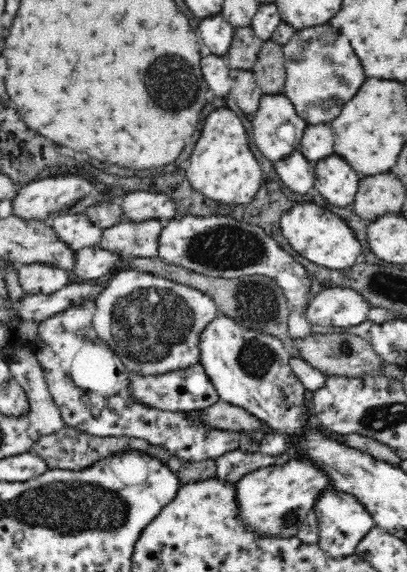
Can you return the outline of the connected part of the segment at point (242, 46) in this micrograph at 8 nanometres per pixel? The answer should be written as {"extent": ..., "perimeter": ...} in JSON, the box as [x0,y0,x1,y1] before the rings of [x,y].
{"extent":[225,27,263,71],"perimeter":[[[251,27],[235,28],[233,40],[225,59],[230,69],[252,71],[263,40]]]}

